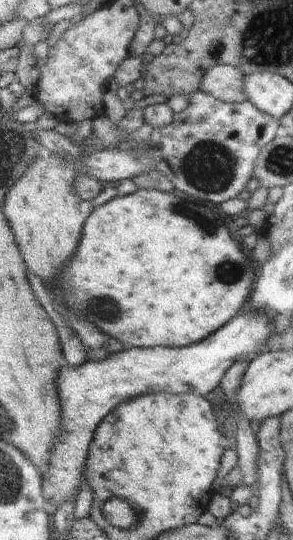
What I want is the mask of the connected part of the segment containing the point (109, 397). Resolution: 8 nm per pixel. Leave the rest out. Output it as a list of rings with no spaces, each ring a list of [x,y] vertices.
[[[265,311],[237,313],[226,325],[198,343],[178,349],[126,349],[102,361],[84,362],[80,367],[62,369],[58,373],[58,397],[62,403],[62,435],[48,459],[48,469],[41,474],[42,497],[48,515],[54,515],[60,505],[76,500],[85,483],[88,450],[100,421],[112,413],[112,408],[146,393],[195,393],[204,397],[220,384],[226,370],[236,361],[251,360],[268,347],[268,335],[276,332],[274,314]]]

